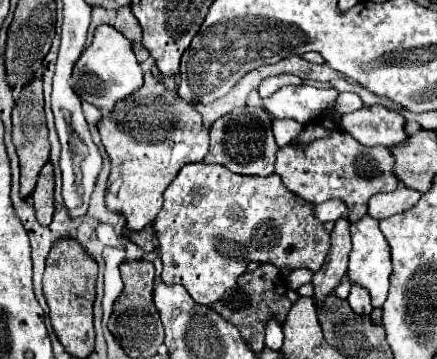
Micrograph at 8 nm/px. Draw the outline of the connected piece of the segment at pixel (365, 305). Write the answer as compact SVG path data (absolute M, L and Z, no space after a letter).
M352 285L348 303L350 303L350 307L352 307L352 311L354 311L356 315L370 315L370 311L372 311L370 295L366 293L366 289L360 289L358 285Z

